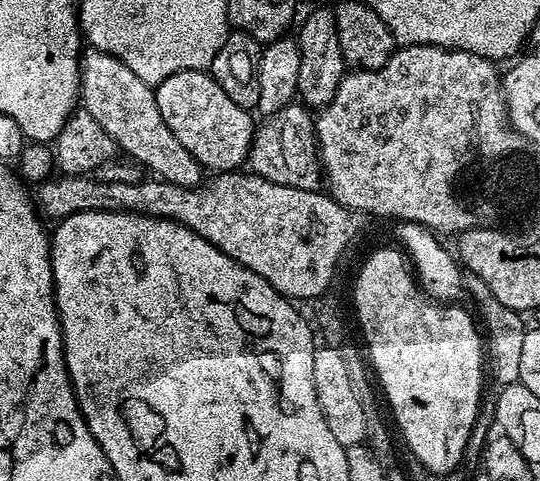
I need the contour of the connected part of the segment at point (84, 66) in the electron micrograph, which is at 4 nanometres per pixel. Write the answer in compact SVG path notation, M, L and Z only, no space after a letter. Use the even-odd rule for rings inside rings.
M95 49L83 52L80 59L80 94L78 99L83 110L88 111L90 117L94 117L94 121L98 121L98 125L102 125L102 129L106 129L110 133L110 137L114 137L117 148L120 148L127 158L139 163L141 168L148 170L149 167L152 170L149 172L153 176L165 179L166 182L174 185L200 186L202 182L200 163L194 157L190 157L190 153L186 153L185 147L178 142L178 137L174 137L174 133L170 133L170 125L166 125L166 121L162 121L162 113L158 110L153 84L142 81L142 77L138 77L138 73L126 69L126 65L122 65L122 61L118 61L116 55Z

